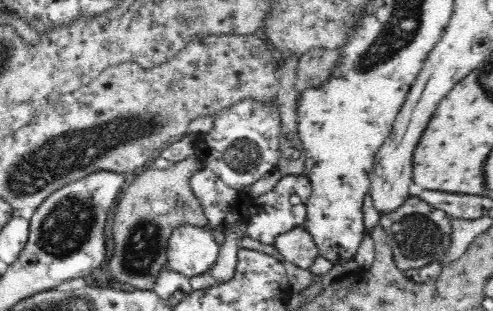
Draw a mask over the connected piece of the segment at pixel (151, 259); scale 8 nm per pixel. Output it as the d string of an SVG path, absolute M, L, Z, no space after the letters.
M195 155L174 163L168 169L149 167L121 190L121 199L116 203L113 215L113 251L108 261L110 283L113 286L154 290L157 276L166 265L168 239L175 227L183 223L205 227L215 242L220 245L225 243L225 233L222 229L213 229L213 225L209 225L204 208L190 186L189 177L198 171L199 159Z

